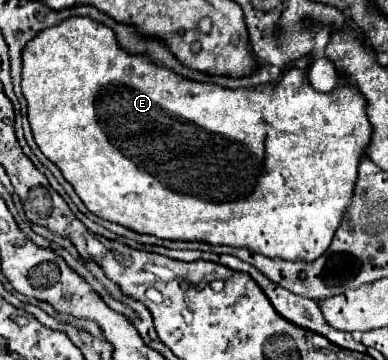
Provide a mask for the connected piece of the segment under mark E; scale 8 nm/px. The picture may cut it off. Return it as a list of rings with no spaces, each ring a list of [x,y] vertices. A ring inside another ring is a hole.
[[[68,17],[64,19],[60,25],[56,27],[48,27],[44,31],[40,31],[32,41],[26,43],[24,51],[22,51],[22,95],[28,103],[28,121],[30,121],[30,127],[32,127],[32,133],[34,133],[34,141],[36,145],[40,147],[40,151],[62,171],[64,179],[74,187],[74,191],[78,193],[78,197],[84,201],[84,205],[88,207],[88,211],[92,211],[94,215],[102,217],[102,219],[108,219],[108,221],[114,221],[122,227],[128,227],[136,233],[146,233],[146,235],[156,235],[160,239],[180,239],[180,241],[204,241],[204,243],[212,243],[212,245],[230,245],[230,247],[248,247],[252,249],[254,253],[260,253],[260,255],[266,255],[266,257],[284,257],[284,259],[290,259],[290,261],[296,261],[296,259],[302,259],[302,261],[314,261],[318,259],[330,245],[340,221],[342,221],[342,213],[344,209],[350,205],[350,199],[352,199],[352,193],[354,193],[354,181],[356,181],[356,173],[358,173],[358,163],[360,159],[364,157],[364,145],[368,143],[368,133],[370,133],[370,125],[368,125],[368,117],[364,117],[364,101],[360,101],[360,93],[344,93],[344,89],[340,89],[340,85],[332,91],[332,93],[318,93],[310,87],[308,79],[306,79],[306,69],[290,69],[284,73],[284,77],[280,79],[280,83],[274,83],[274,85],[264,85],[264,87],[256,87],[256,89],[222,89],[218,85],[208,85],[208,83],[194,83],[194,81],[184,81],[180,75],[176,75],[174,71],[170,69],[162,69],[162,67],[156,67],[152,65],[146,57],[142,55],[128,55],[126,51],[122,51],[118,45],[116,45],[116,35],[110,27],[98,23],[98,21],[92,21],[88,17]]]

